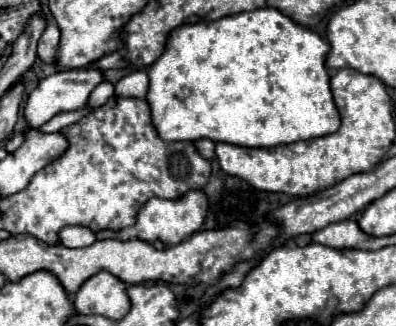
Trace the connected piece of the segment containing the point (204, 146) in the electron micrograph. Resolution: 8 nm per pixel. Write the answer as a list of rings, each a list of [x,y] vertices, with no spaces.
[[[200,139],[195,142],[198,152],[208,160],[216,158],[215,143],[209,139]]]

